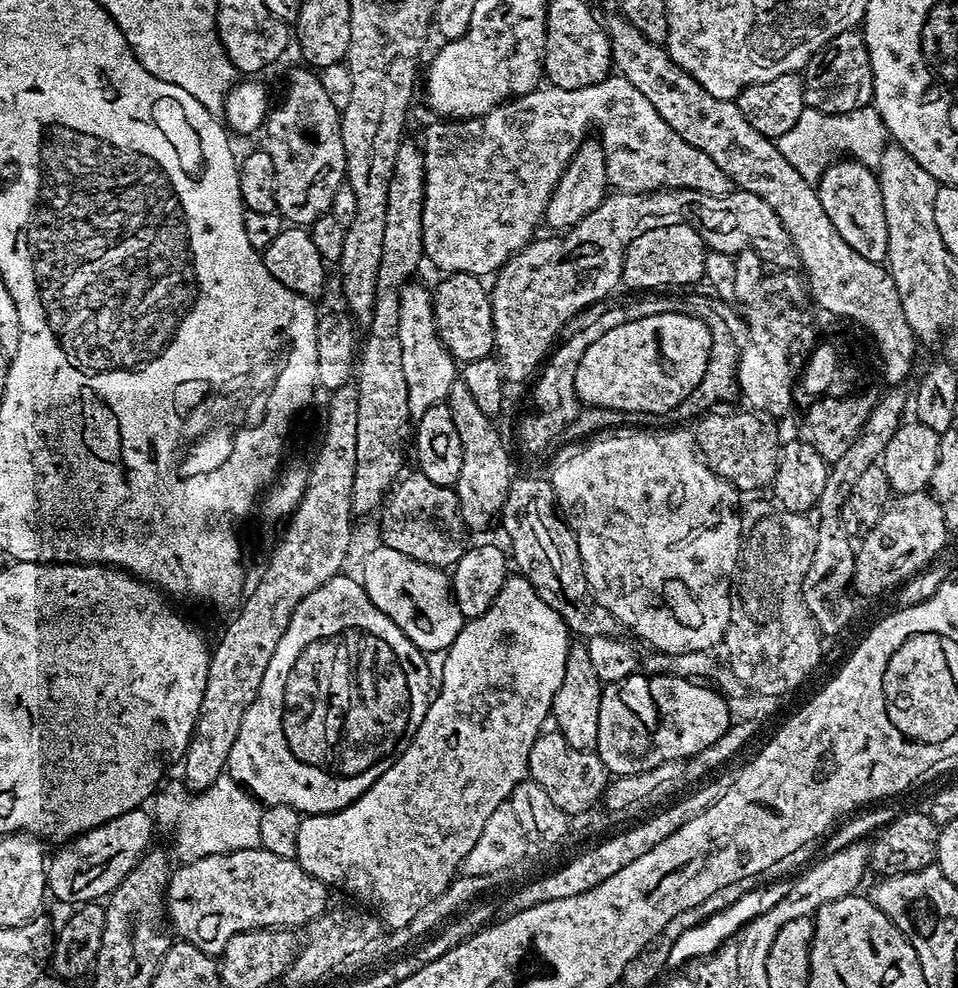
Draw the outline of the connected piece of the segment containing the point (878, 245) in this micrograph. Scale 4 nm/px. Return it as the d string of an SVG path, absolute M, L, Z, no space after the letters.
M833 162L821 175L818 191L822 210L826 210L826 218L834 222L834 230L842 234L842 242L862 254L862 258L884 264L888 259L888 235L886 210L882 206L882 190L877 173L864 164Z

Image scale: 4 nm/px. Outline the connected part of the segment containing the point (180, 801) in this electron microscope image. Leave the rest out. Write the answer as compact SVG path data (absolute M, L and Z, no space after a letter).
M221 774L213 784L196 791L175 792L168 788L164 793L159 793L160 800L164 803L164 809L160 816L164 819L164 828L172 832L172 848L170 852L177 861L189 864L195 860L201 860L207 856L223 856L226 852L237 852L247 848L260 847L260 835L258 834L258 822L260 821L261 805L241 785L237 784L231 776Z

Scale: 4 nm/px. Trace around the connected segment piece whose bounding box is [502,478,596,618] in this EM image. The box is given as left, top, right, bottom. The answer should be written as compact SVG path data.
M513 479L502 513L504 532L512 543L510 556L515 563L516 560L520 563L519 575L532 583L542 602L546 602L546 606L550 606L558 618L564 617L564 614L580 618L580 606L588 608L596 598L592 595L592 588L584 573L576 535L554 511L553 497L541 488L542 484L538 480Z

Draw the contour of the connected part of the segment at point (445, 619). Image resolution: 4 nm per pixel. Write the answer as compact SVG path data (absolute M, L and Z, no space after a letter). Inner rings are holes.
M376 546L364 560L362 583L374 606L392 619L408 641L425 654L443 653L465 626L466 618L452 599L449 573L443 568L423 564L406 554L398 554L398 550Z

